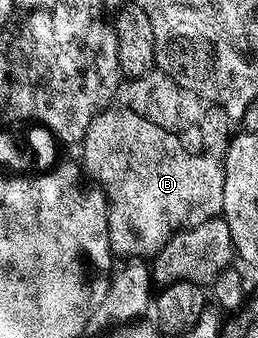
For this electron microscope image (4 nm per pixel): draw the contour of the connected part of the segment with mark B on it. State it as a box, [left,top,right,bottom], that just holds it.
[82,70,230,258]

